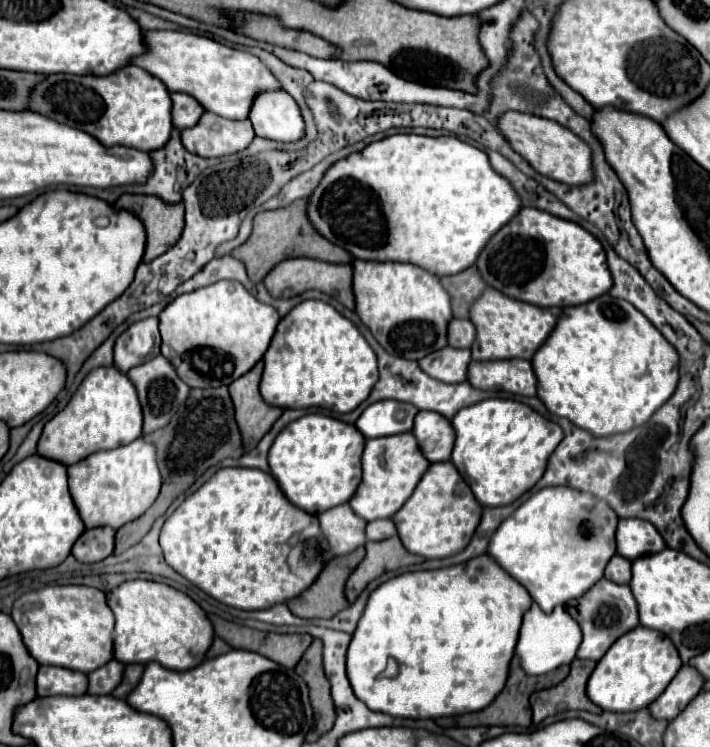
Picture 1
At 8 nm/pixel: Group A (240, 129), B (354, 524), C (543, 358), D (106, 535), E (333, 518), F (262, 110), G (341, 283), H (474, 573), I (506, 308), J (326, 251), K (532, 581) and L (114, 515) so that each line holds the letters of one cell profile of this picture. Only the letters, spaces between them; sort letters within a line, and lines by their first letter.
A
B E
C
D
F
G
H
I
J
K
L

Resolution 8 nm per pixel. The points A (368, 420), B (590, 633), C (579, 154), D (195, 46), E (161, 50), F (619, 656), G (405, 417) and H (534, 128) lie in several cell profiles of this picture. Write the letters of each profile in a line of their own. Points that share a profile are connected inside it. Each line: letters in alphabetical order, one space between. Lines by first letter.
A G
B
C H
D E
F

